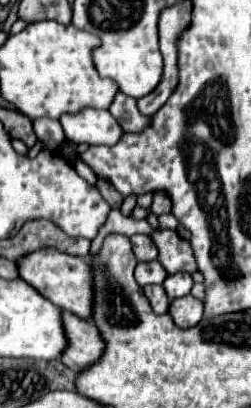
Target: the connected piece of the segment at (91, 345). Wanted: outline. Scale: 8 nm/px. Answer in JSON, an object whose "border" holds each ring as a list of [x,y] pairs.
{"border":[[[62,312],[62,322],[68,336],[68,348],[60,360],[70,370],[82,372],[98,362],[106,342],[102,342],[102,334],[98,334],[98,328],[92,322],[86,322],[70,312]]]}

